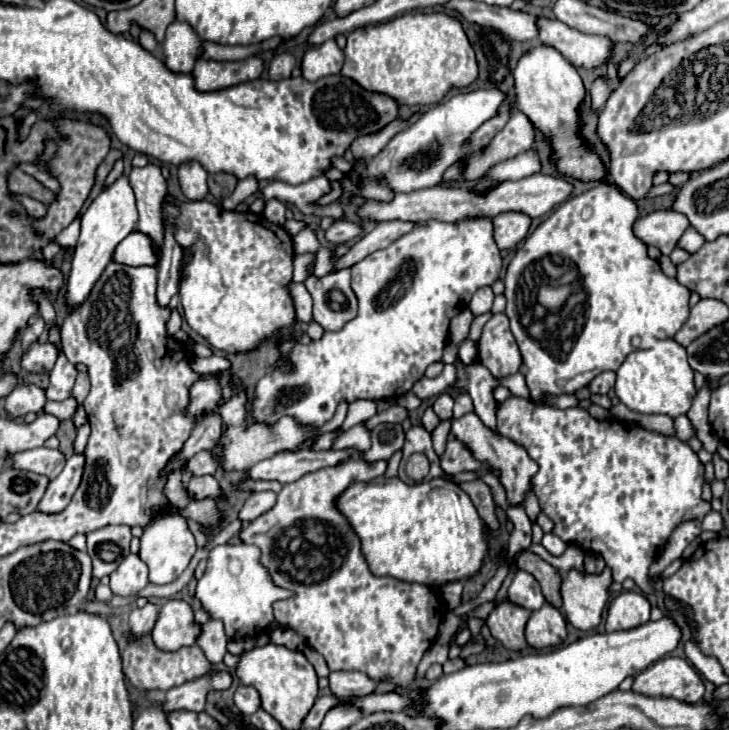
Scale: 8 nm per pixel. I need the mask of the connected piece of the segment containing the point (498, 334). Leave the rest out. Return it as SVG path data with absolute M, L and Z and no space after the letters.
M493 314L479 340L479 362L495 376L503 378L519 372L521 352L509 330L505 314Z

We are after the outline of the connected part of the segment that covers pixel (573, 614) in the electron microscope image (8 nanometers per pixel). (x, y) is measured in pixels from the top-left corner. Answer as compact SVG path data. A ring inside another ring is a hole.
M605 568L601 574L581 574L571 570L563 578L563 612L565 618L579 630L591 630L601 622L603 608L609 600L609 584L613 582L611 570Z

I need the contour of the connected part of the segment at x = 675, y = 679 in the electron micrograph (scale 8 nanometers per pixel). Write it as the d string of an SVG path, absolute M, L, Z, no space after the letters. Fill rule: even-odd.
M663 656L633 678L633 692L653 698L675 698L685 704L697 704L705 686L701 676L683 658Z

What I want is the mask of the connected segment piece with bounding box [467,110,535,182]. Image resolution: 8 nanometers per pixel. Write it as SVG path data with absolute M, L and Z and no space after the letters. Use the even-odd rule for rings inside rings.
M515 110L507 122L507 126L495 134L491 144L487 146L487 152L483 156L475 156L471 160L471 172L467 172L467 180L477 180L491 168L491 164L497 164L499 160L509 160L511 156L517 156L519 152L525 152L533 146L535 140L535 126L533 122L519 110Z

